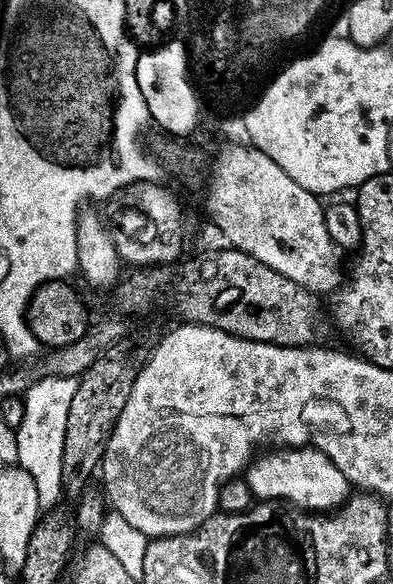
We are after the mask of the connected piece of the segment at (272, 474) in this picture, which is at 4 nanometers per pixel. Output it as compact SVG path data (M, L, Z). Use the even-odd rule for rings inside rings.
M313 446L305 448L294 448L285 450L272 450L272 452L261 458L257 457L251 465L247 467L244 474L246 484L249 486L251 495L258 499L273 500L275 502L289 502L293 507L309 512L330 512L341 507L349 499L352 492L352 486L340 473L339 468L331 459Z

